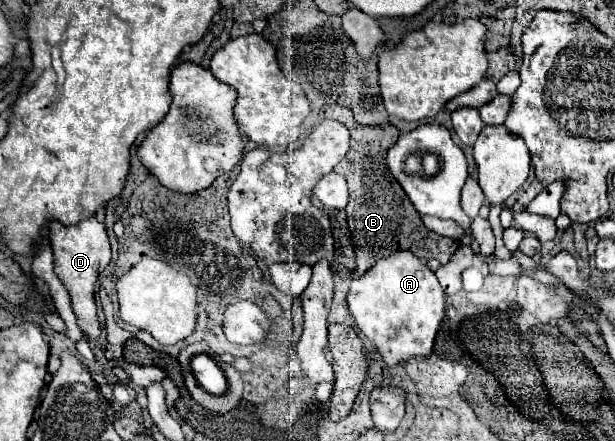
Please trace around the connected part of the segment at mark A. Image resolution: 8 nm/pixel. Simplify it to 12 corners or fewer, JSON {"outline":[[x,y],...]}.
{"outline":[[411,250],[377,260],[347,306],[387,366],[431,354],[445,292]]}

